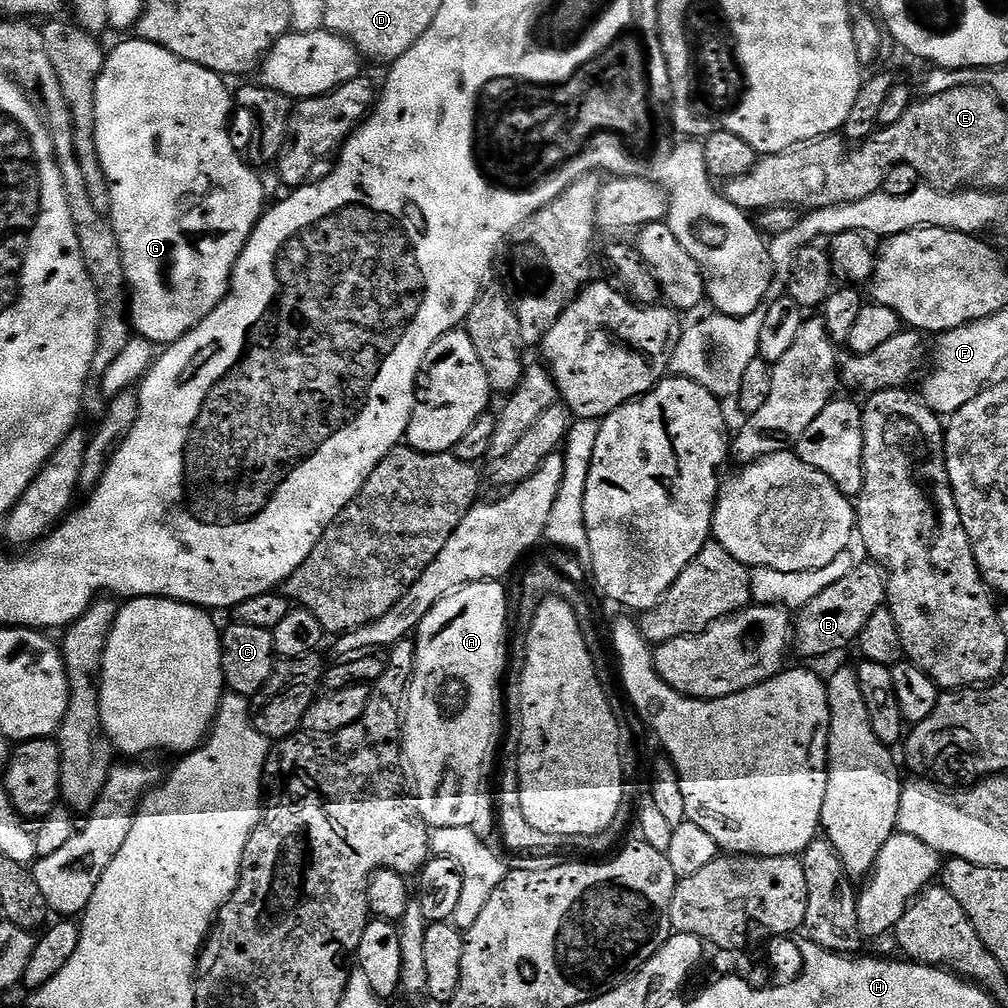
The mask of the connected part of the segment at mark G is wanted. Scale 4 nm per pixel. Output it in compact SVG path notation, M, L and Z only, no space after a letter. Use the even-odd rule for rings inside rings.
M131 38L125 44L117 46L113 52L107 53L104 61L104 69L96 83L96 145L98 146L98 158L102 162L102 170L108 179L110 186L110 202L112 211L110 223L116 231L116 237L120 243L120 253L124 263L124 279L130 289L130 324L135 335L146 339L153 346L167 346L173 344L178 338L182 338L202 318L206 318L224 300L228 293L228 286L232 282L232 271L254 230L254 226L260 221L266 211L264 204L264 184L255 167L245 157L236 153L232 145L232 136L228 133L228 115L234 108L234 96L226 85L225 77L219 72L212 72L208 68L198 66L189 60L183 60L170 50L166 50L157 44L151 44L139 38Z

